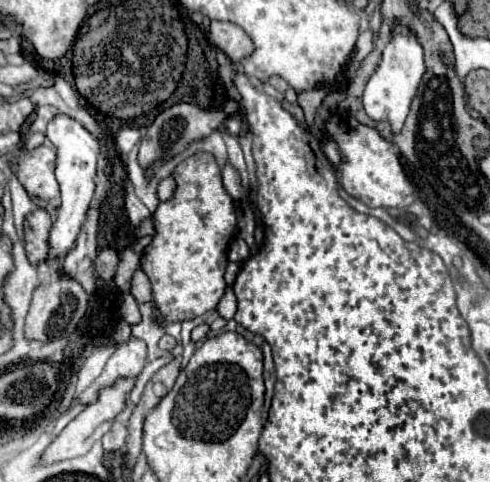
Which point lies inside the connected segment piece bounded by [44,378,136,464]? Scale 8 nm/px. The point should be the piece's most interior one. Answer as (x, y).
(92, 423)

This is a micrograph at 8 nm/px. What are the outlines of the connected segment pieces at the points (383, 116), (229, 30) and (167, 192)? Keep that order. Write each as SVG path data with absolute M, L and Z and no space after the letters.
M394 36L384 52L378 68L370 76L366 84L366 92L362 94L362 106L364 112L368 114L370 120L376 122L388 122L392 126L392 132L398 134L404 126L404 120L410 112L410 104L416 96L416 90L422 82L422 76L426 74L426 64L424 64L424 50L418 42L418 38L412 36Z
M212 20L208 30L208 40L216 44L232 62L240 62L254 48L250 36L232 22Z
M166 178L166 180L162 180L160 182L160 186L158 186L158 198L160 200L172 200L172 196L174 196L174 190L176 190L176 182L172 180L172 178Z

